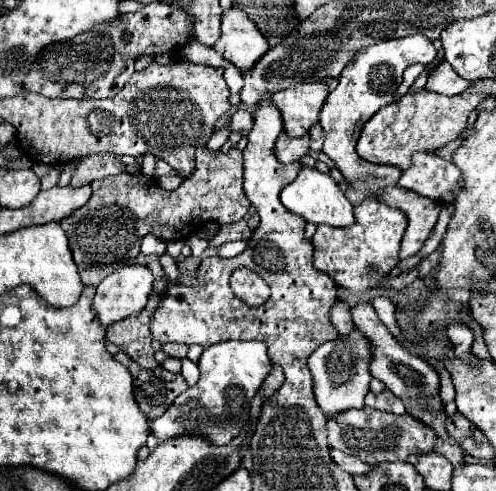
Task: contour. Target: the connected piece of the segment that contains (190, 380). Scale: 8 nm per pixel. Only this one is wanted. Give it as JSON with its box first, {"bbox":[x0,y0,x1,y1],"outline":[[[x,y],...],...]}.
{"bbox":[180,357,198,385],"outline":[[[188,357],[182,359],[182,371],[180,373],[188,385],[194,385],[198,381],[198,365],[194,361],[190,361]]]}

